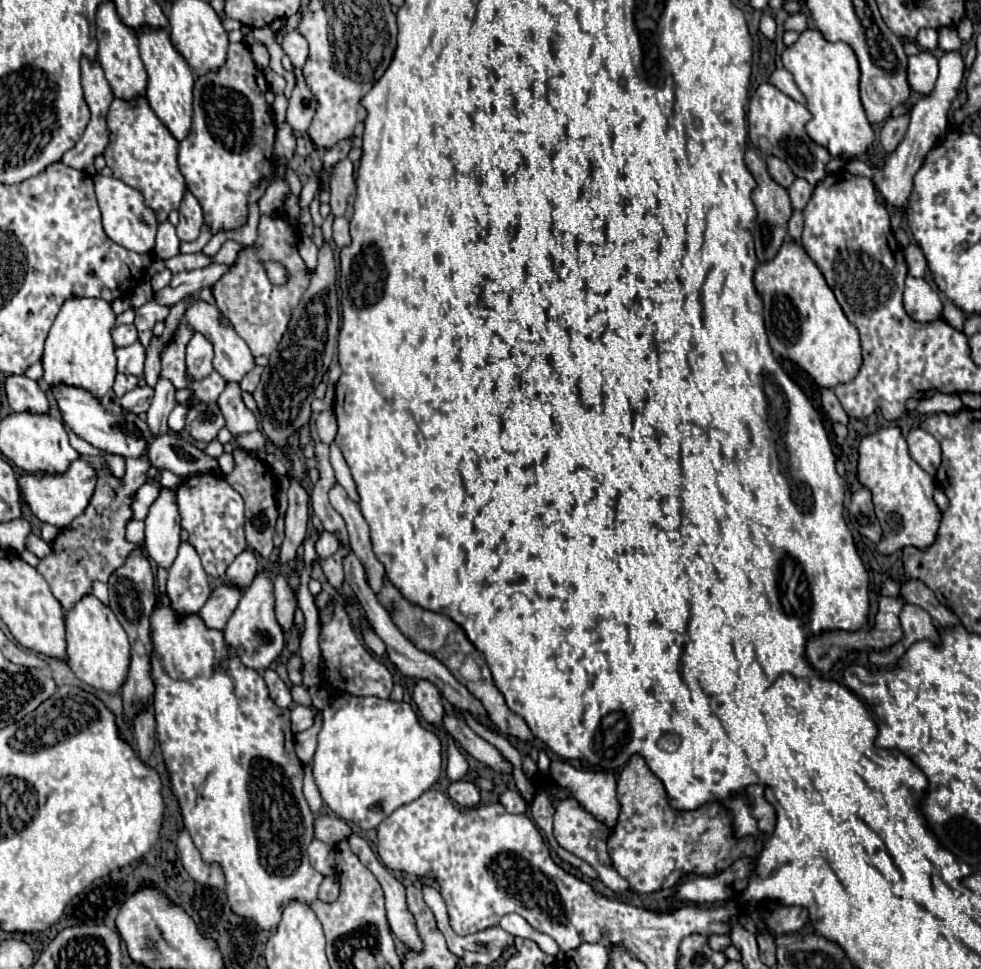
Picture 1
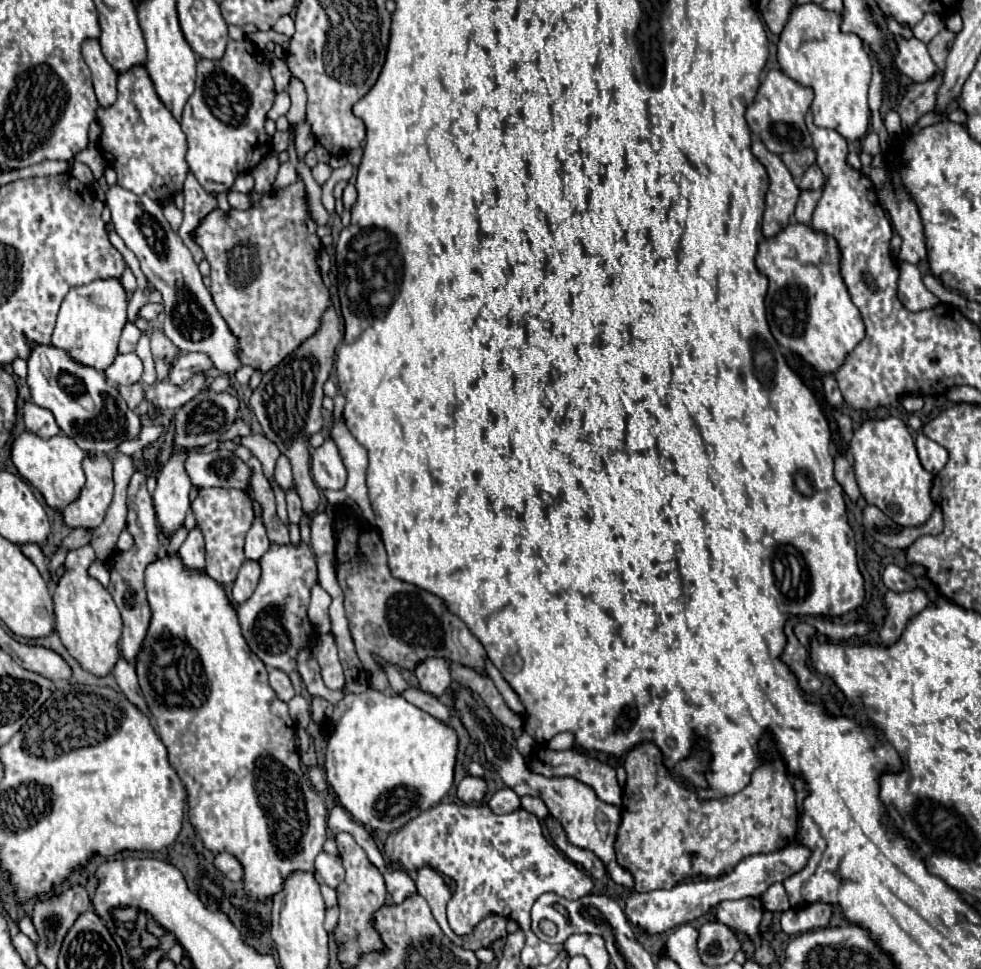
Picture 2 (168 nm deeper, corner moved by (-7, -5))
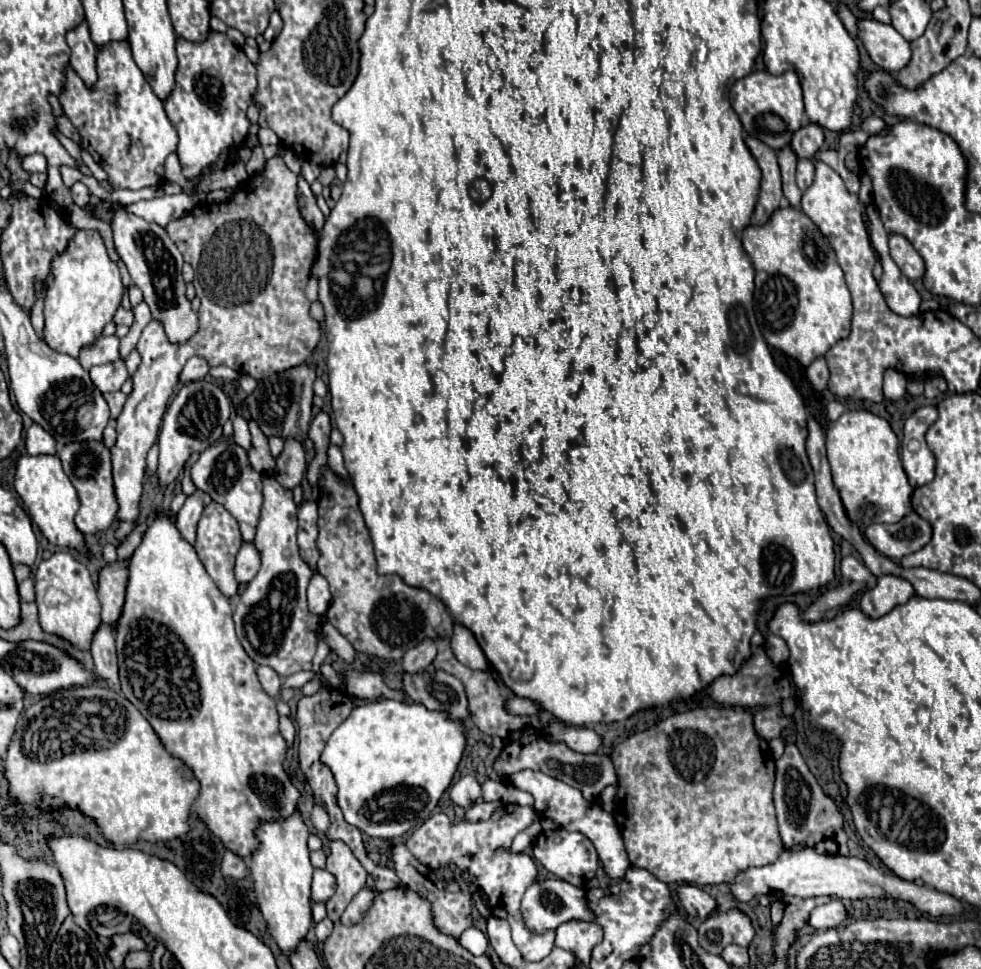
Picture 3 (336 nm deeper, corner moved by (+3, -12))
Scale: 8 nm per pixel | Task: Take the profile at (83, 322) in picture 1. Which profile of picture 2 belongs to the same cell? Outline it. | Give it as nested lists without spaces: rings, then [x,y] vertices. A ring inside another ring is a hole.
[[[118,279],[74,287],[60,305],[52,345],[64,349],[80,365],[106,371],[118,355],[118,341],[126,321],[126,291]]]

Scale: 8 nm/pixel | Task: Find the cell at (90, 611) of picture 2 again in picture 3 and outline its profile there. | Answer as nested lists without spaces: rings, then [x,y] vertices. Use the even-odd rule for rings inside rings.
[[[54,552],[48,560],[42,560],[34,572],[36,606],[40,612],[40,626],[44,632],[58,634],[82,650],[88,650],[96,626],[100,626],[100,602],[96,586],[82,562],[68,552]]]

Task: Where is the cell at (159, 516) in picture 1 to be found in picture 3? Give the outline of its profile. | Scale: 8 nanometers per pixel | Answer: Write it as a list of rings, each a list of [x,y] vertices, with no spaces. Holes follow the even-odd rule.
[[[194,380],[194,382],[184,384],[178,390],[172,404],[164,412],[162,428],[160,428],[160,436],[158,436],[160,484],[170,484],[180,474],[180,470],[184,468],[184,462],[194,452],[202,452],[210,444],[214,444],[222,438],[222,426],[228,420],[230,410],[232,410],[230,396],[220,388],[220,384],[216,384],[212,380]]]

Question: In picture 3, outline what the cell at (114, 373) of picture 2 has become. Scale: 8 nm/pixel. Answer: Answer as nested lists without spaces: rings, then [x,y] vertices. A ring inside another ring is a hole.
[[[116,360],[116,362],[110,362],[110,364],[90,368],[90,378],[102,394],[104,392],[116,392],[126,382],[128,370],[126,370],[122,360]]]

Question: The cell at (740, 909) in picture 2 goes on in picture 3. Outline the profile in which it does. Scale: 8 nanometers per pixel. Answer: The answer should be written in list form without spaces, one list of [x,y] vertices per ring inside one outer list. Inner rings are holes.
[[[680,884],[676,886],[676,896],[678,896],[678,904],[682,906],[682,910],[700,920],[704,920],[708,914],[716,910],[716,900],[698,886]]]

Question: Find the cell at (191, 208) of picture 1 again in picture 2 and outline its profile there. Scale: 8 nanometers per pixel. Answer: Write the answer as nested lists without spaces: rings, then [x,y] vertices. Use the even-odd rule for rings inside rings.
[[[188,173],[186,181],[184,181],[184,221],[180,225],[180,239],[184,241],[184,245],[192,251],[194,261],[200,263],[204,259],[202,247],[196,243],[196,229],[202,223],[202,219],[212,213],[216,209],[216,197],[214,195],[206,195],[206,191],[202,191],[200,183],[194,179],[194,175]]]

